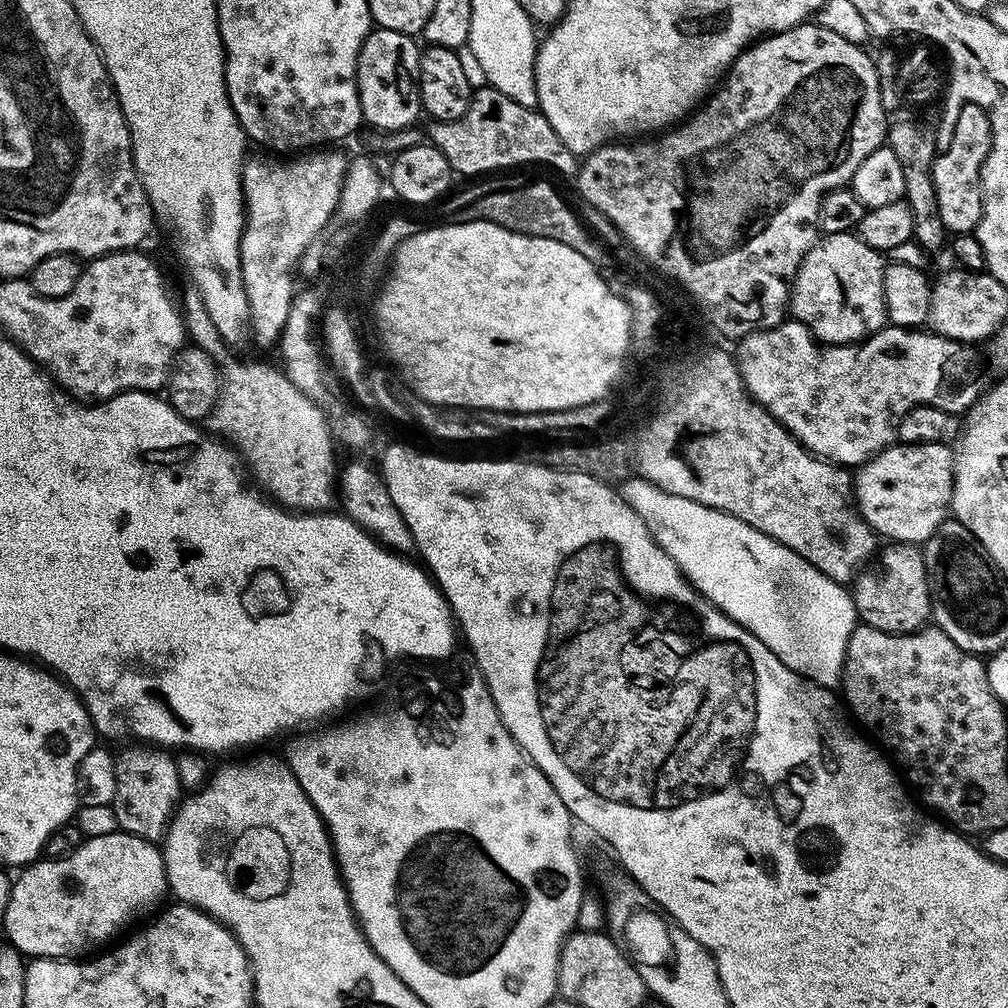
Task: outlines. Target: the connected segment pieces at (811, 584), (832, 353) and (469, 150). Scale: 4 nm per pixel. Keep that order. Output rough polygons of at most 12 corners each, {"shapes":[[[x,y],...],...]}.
{"shapes":[[[649,480],[624,501],[719,612],[837,687],[845,585]],[[885,326],[739,341],[748,393],[810,452],[859,466],[917,404],[979,401],[977,349]],[[489,84],[429,141],[457,175],[544,164],[577,155],[538,108]]]}

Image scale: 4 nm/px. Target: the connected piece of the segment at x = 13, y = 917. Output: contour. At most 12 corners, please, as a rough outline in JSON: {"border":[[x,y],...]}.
{"border":[[119,830],[19,869],[9,945],[76,958],[152,896],[155,843]]}

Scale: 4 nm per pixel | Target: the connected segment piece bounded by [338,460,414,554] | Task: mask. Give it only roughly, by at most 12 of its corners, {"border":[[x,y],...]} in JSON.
{"border":[[375,467],[338,472],[343,515],[385,548],[408,554],[412,535]]}

